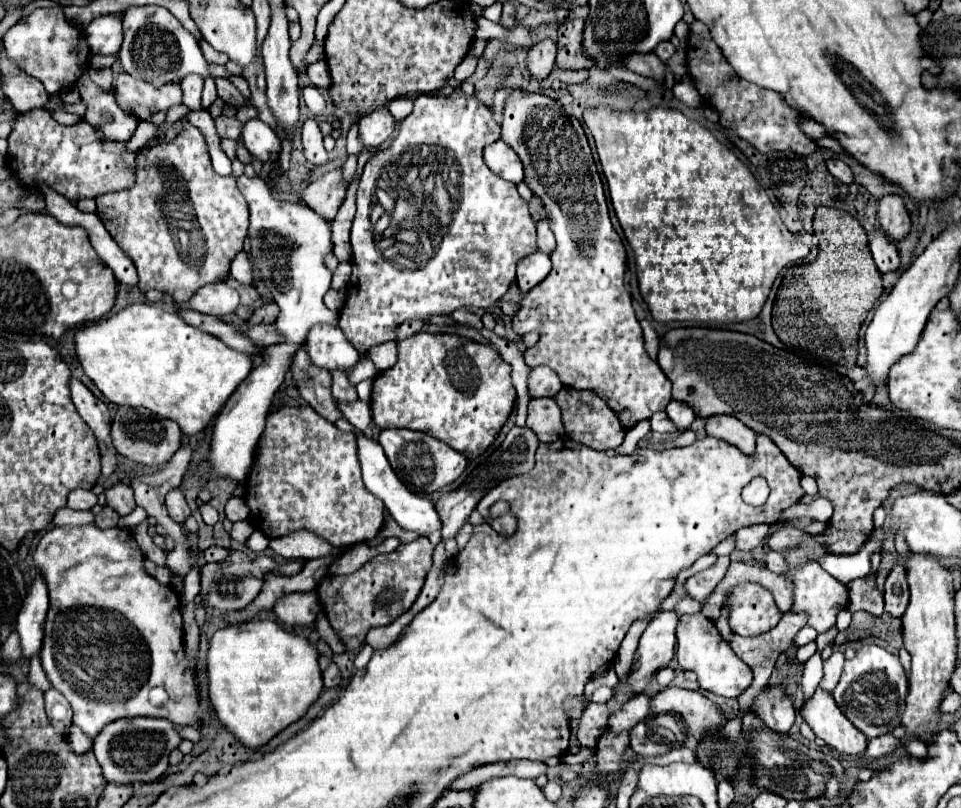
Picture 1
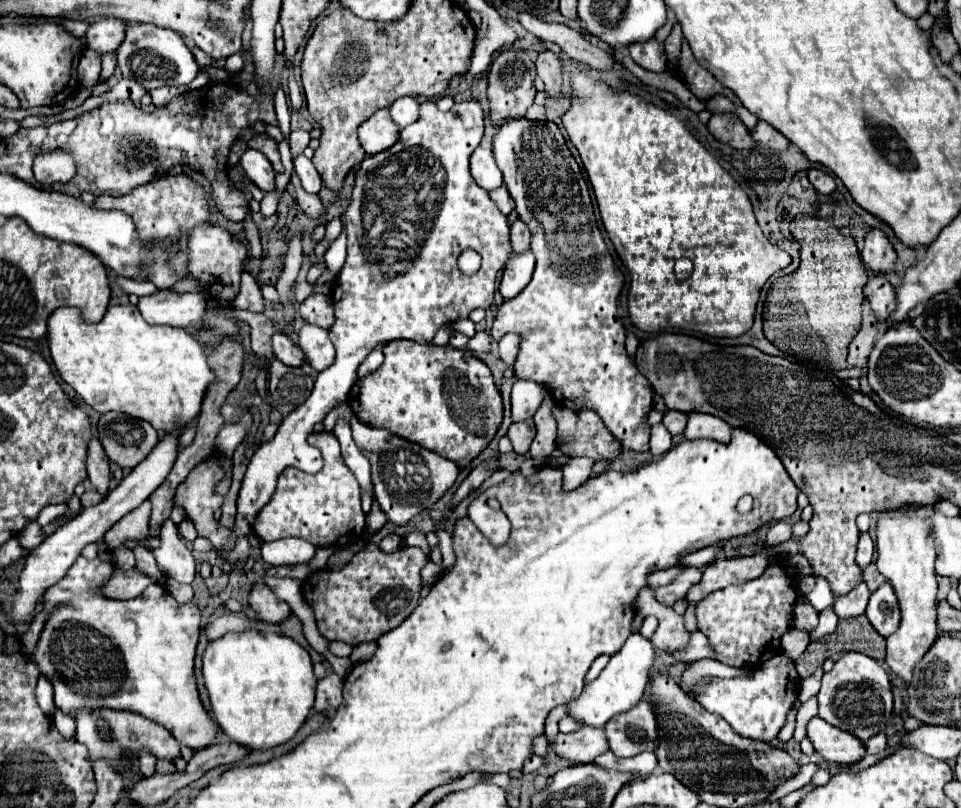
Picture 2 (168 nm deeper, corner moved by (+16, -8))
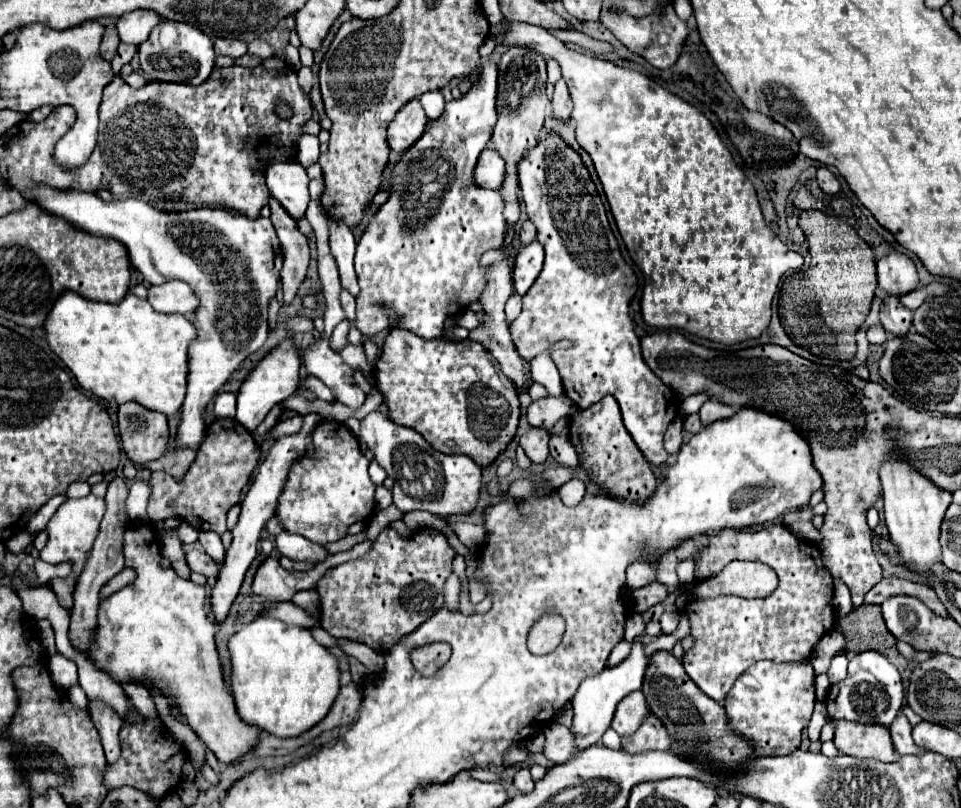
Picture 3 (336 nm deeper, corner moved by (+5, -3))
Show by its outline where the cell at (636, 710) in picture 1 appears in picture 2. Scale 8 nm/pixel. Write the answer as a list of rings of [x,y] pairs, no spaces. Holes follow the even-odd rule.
[[[582,727],[568,735],[558,733],[548,743],[552,745],[552,749],[558,757],[574,761],[574,763],[592,763],[594,757],[608,751],[608,741],[604,737],[604,731],[588,729],[588,727]]]

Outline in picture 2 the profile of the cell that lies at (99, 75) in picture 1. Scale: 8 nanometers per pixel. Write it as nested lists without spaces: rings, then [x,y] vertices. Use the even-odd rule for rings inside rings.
[[[86,49],[78,65],[78,81],[84,87],[92,87],[98,83],[98,77],[100,77],[100,53]]]

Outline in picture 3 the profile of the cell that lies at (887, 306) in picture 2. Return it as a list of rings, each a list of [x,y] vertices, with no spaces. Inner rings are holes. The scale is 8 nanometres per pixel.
[[[885,296],[881,304],[881,324],[883,328],[893,336],[907,334],[907,328],[911,328],[913,310],[905,308],[899,300],[899,296]]]

